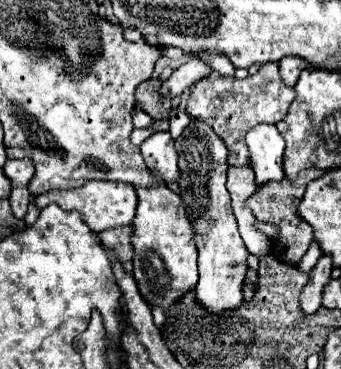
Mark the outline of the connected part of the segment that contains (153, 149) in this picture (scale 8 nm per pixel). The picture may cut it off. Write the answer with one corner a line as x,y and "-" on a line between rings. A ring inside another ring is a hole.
154,133
148,141
142,143
142,155
152,171
152,175
164,185
180,179
178,153
174,149
174,139
170,133

